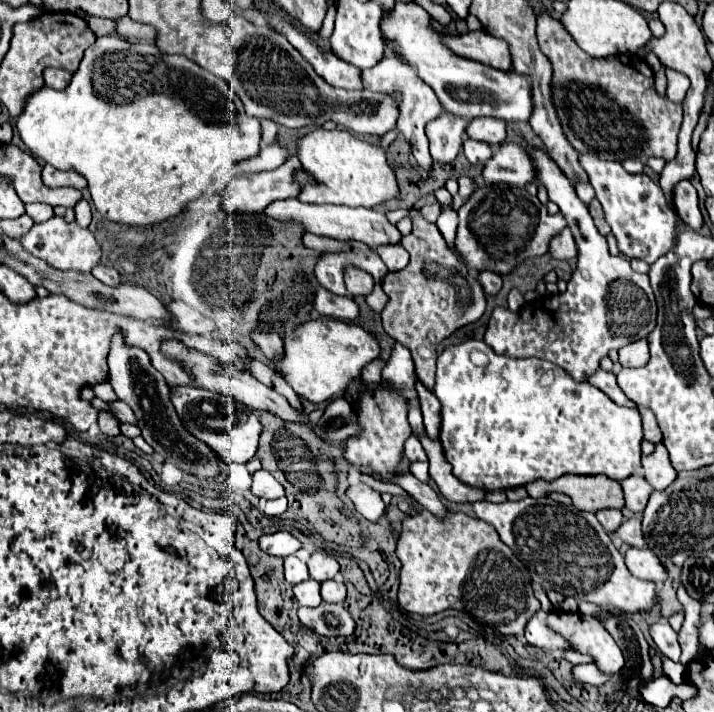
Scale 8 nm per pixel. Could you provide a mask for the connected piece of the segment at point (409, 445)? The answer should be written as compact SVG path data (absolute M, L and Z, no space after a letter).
M411 434L411 436L407 438L407 442L405 442L405 456L409 458L409 462L415 462L415 460L425 462L425 460L427 460L427 454L425 454L419 438L413 436L413 434Z

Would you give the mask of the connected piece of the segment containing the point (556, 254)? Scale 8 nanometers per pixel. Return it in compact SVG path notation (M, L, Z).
M563 230L563 234L555 236L551 240L551 246L549 246L549 252L553 258L559 258L559 260L571 260L577 256L577 244L573 240L573 234L571 230Z

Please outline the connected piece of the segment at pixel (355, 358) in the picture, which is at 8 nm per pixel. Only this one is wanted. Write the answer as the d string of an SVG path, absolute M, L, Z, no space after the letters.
M323 316L299 324L289 336L285 336L283 360L275 362L273 370L285 378L299 398L321 404L341 394L351 380L359 378L361 370L375 360L379 352L381 348L377 340L363 326Z

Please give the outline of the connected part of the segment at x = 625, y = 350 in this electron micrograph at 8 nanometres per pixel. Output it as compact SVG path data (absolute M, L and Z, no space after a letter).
M635 340L635 342L631 342L619 350L619 364L627 366L627 368L645 366L647 358L649 358L647 340Z

